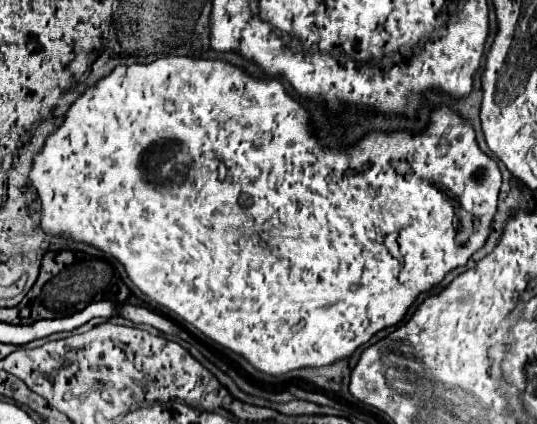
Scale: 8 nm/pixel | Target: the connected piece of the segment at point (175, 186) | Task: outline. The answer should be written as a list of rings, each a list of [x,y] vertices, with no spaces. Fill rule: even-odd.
[[[163,56],[161,60],[155,60],[151,64],[117,66],[109,76],[87,88],[85,94],[69,108],[65,122],[45,140],[43,152],[33,160],[29,176],[41,198],[41,228],[47,234],[93,244],[95,248],[113,254],[125,264],[129,278],[143,294],[147,294],[161,306],[173,310],[183,321],[193,324],[207,338],[245,356],[257,370],[273,376],[303,366],[325,366],[335,360],[347,358],[375,332],[383,330],[385,326],[397,324],[421,290],[427,290],[431,284],[439,282],[449,270],[463,266],[469,256],[485,244],[491,230],[493,214],[497,210],[497,196],[501,188],[501,172],[497,162],[479,150],[473,128],[447,106],[441,106],[431,114],[431,124],[421,136],[411,136],[407,132],[373,132],[349,150],[327,150],[311,134],[307,110],[285,92],[279,80],[255,80],[237,66],[231,66],[223,60],[197,60],[185,56]],[[455,196],[461,200],[467,212],[475,216],[473,234],[465,244],[455,242]],[[389,232],[395,232],[393,236],[397,236],[395,242],[399,248],[393,252],[385,246],[385,238],[391,236]]]

